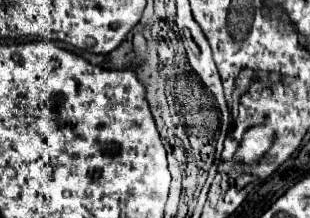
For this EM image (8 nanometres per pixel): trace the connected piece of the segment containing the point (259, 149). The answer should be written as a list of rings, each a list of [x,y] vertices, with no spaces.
[[[256,126],[256,128],[250,128],[242,142],[240,142],[240,150],[236,152],[236,162],[244,162],[244,164],[250,164],[250,162],[256,162],[272,144],[272,130],[270,128],[264,128],[264,126]]]

